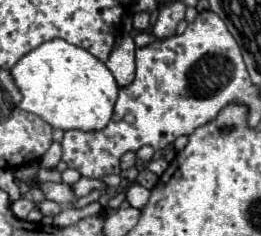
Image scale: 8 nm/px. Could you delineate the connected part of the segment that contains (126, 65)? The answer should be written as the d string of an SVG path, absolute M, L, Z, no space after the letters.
M122 35L116 39L116 45L110 53L110 59L106 61L106 67L112 71L112 75L120 87L130 85L134 79L134 73L136 73L134 51L136 51L136 45L134 45L132 37Z

